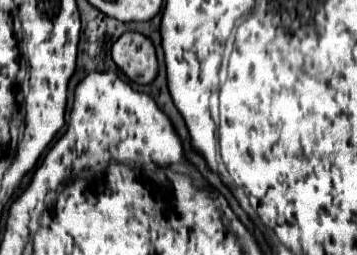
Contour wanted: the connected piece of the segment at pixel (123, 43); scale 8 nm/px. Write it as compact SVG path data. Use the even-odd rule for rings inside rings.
M123 33L111 47L115 65L125 73L127 79L139 85L147 85L157 75L157 59L153 43L141 33Z

